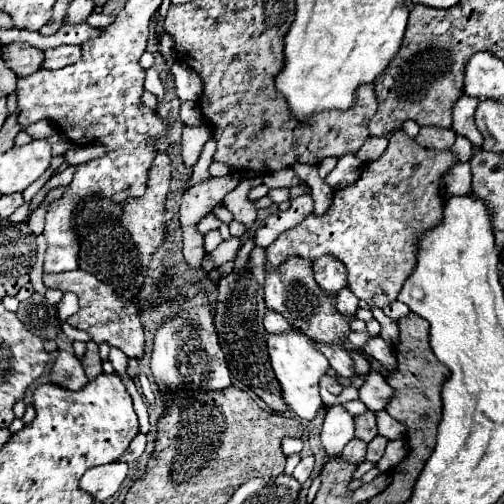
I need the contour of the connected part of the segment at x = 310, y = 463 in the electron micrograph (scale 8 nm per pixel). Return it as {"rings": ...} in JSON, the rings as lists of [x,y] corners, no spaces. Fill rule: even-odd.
{"rings":[[[314,456],[302,458],[302,460],[300,460],[300,464],[296,466],[296,470],[294,470],[294,474],[292,474],[292,476],[294,476],[300,484],[304,484],[304,482],[310,478],[312,468],[314,468]]]}

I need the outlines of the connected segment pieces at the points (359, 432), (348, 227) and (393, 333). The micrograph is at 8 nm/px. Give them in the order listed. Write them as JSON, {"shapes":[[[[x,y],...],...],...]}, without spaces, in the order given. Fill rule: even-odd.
{"shapes":[[[[366,412],[362,416],[356,416],[354,418],[354,424],[356,424],[356,438],[364,440],[364,442],[370,442],[372,438],[378,436],[378,428],[376,428],[376,414],[374,412]]],[[[402,130],[390,134],[390,144],[384,150],[384,154],[368,162],[362,170],[362,176],[358,182],[344,190],[336,190],[330,210],[324,216],[308,216],[302,224],[298,224],[292,230],[286,230],[278,236],[274,244],[266,248],[266,270],[278,270],[284,260],[290,256],[298,256],[308,260],[310,264],[320,256],[334,256],[338,258],[346,270],[348,270],[348,286],[354,296],[368,302],[372,308],[384,308],[386,304],[394,302],[406,282],[406,278],[412,274],[416,266],[416,254],[418,254],[418,240],[424,232],[432,230],[444,220],[442,210],[442,198],[440,198],[440,180],[446,174],[448,168],[456,164],[456,158],[450,150],[436,152],[426,150],[416,140],[408,138]]],[[[376,310],[376,312],[372,312],[374,314],[374,318],[380,322],[380,326],[382,326],[382,338],[388,342],[388,344],[396,344],[398,342],[398,322],[396,320],[392,320],[392,318],[388,318],[382,310]]]]}

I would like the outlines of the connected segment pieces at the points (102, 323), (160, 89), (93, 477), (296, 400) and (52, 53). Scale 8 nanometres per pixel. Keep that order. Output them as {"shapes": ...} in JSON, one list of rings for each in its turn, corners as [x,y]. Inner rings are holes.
{"shapes":[[[[86,270],[62,272],[62,274],[44,274],[46,288],[58,288],[62,292],[74,292],[80,300],[80,310],[70,316],[66,322],[78,330],[86,330],[94,342],[106,342],[108,346],[120,348],[126,356],[136,356],[136,330],[142,328],[140,324],[140,310],[138,304],[122,304],[120,296],[108,286],[96,280]]],[[[154,68],[146,70],[146,90],[152,92],[154,96],[158,96],[158,100],[162,100],[162,96],[164,96],[164,84]]],[[[112,462],[112,464],[98,466],[98,468],[90,468],[90,472],[82,476],[80,488],[86,494],[90,494],[94,500],[104,502],[114,492],[118,492],[118,488],[122,486],[126,478],[126,470],[128,466],[124,462]]],[[[298,328],[294,332],[288,332],[282,336],[268,334],[268,352],[270,352],[272,368],[276,372],[280,388],[282,388],[284,402],[302,420],[314,420],[318,416],[318,412],[324,408],[324,402],[322,402],[320,392],[318,392],[318,382],[330,368],[326,356],[322,356],[318,352],[318,348],[314,348],[314,342]]],[[[58,46],[54,50],[46,50],[44,52],[42,68],[46,68],[46,70],[58,70],[58,68],[74,64],[78,60],[78,56],[82,56],[80,46]]]]}

